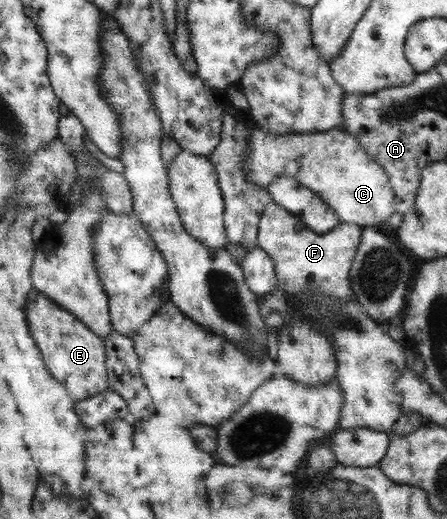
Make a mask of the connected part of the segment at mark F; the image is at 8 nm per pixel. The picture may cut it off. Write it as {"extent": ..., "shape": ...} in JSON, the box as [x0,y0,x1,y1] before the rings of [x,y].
{"extent":[256,200,362,301],"shape":[[[271,200],[263,209],[256,245],[273,259],[278,288],[286,294],[288,300],[295,301],[308,286],[316,286],[322,294],[350,300],[354,296],[350,272],[362,229],[362,226],[339,221],[334,229],[326,233],[314,233],[296,216]]]}

